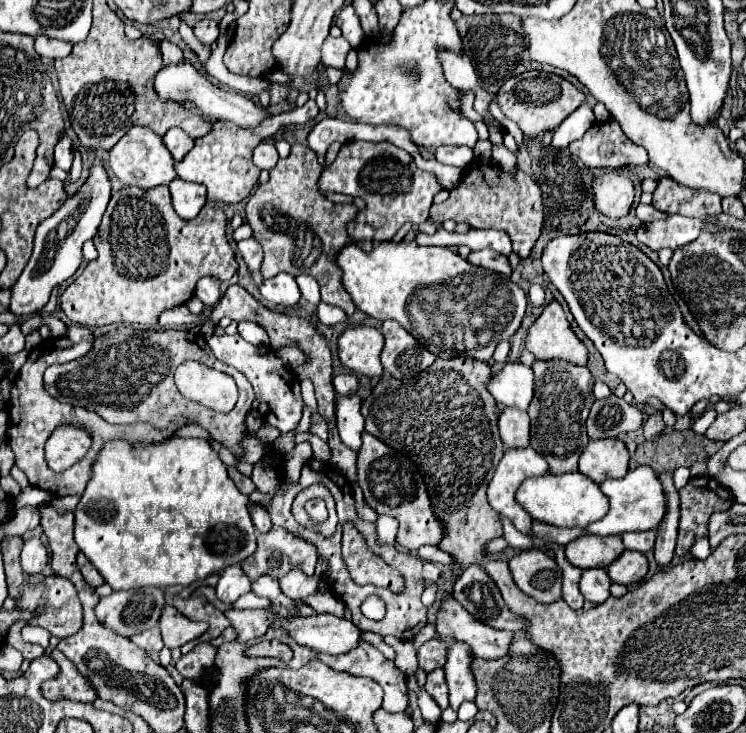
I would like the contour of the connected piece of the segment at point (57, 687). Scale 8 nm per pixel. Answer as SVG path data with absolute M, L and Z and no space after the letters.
M54 650L50 654L58 666L60 666L60 674L54 680L48 680L44 684L44 696L48 700L80 700L80 702L94 702L98 698L94 686L84 680L84 676L76 670L76 666L60 652Z

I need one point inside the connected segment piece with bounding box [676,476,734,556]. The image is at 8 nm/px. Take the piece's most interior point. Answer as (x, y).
(703, 496)

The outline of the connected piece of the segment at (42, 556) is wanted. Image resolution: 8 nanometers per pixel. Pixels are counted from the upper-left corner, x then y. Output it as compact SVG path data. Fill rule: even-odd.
M28 538L22 548L22 568L26 574L38 574L48 562L48 550L40 538Z

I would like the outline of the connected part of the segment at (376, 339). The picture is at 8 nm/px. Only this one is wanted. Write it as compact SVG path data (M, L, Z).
M350 326L338 340L338 354L342 364L366 376L380 376L380 352L384 346L384 336L374 326Z

